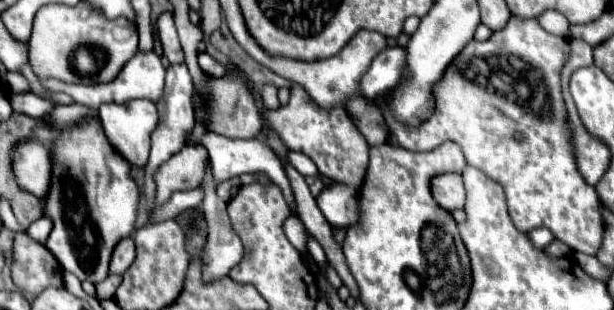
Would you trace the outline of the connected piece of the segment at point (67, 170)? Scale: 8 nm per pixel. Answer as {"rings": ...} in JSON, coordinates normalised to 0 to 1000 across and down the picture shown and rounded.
{"rings":[[[160,387],[124,400],[124,413],[117,413],[111,439],[98,439],[98,465],[81,484],[91,503],[91,542],[85,542],[85,619],[78,626],[78,645],[72,645],[72,671],[75,697],[88,716],[88,735],[78,761],[75,800],[91,826],[107,877],[117,877],[130,903],[160,916],[176,890],[179,826],[192,774],[218,748],[221,665],[228,645],[225,600],[212,574],[212,542],[202,529],[202,510],[189,503],[189,484],[176,465],[176,452],[169,452],[169,426]]]}

